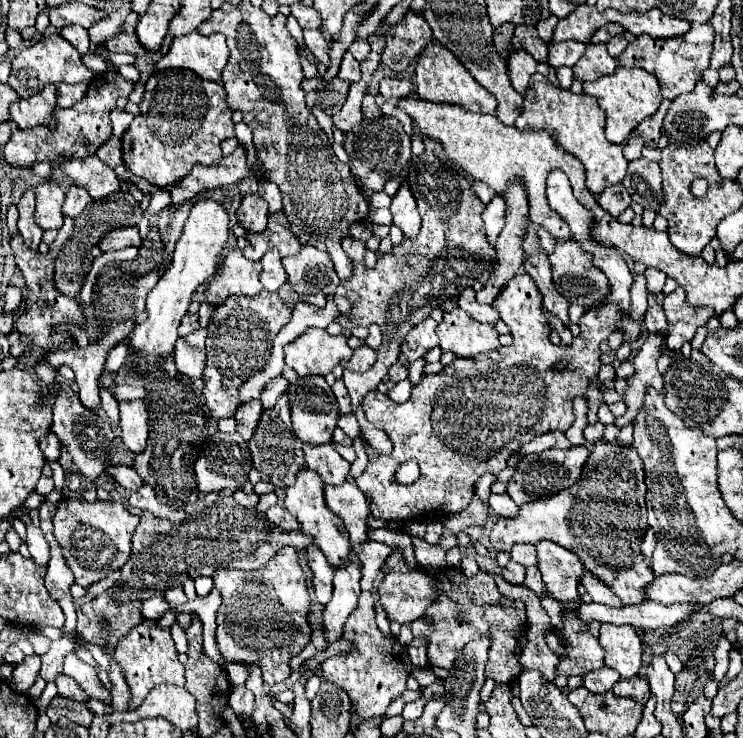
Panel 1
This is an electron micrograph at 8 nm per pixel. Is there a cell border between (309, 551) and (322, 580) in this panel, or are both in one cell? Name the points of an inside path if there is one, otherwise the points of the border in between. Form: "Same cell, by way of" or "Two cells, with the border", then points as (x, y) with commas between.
Same cell, by way of (319, 562)

